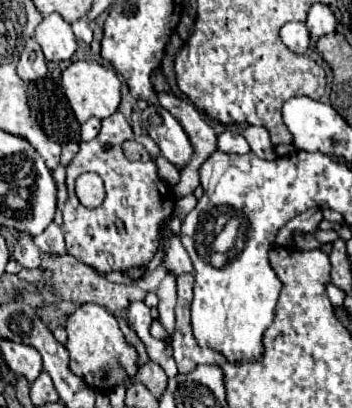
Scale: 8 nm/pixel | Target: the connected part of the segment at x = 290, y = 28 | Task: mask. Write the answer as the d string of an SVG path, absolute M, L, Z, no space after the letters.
M297 21L285 23L279 31L279 37L295 53L305 53L309 49L309 43L311 43L305 23L297 23Z

